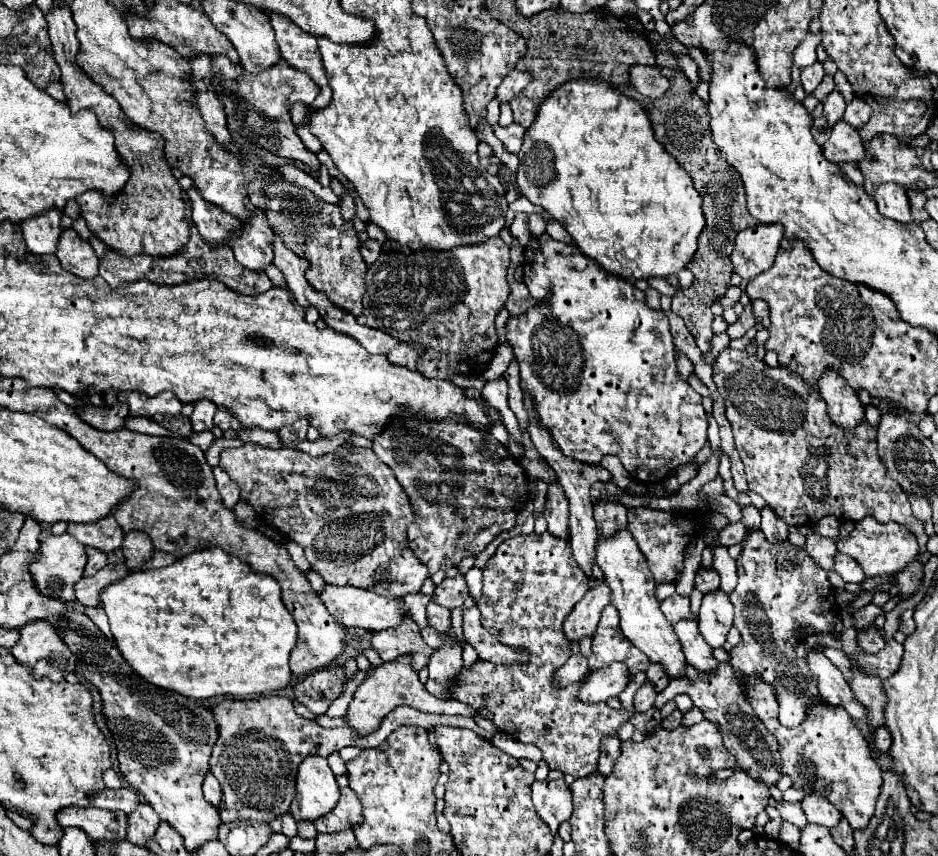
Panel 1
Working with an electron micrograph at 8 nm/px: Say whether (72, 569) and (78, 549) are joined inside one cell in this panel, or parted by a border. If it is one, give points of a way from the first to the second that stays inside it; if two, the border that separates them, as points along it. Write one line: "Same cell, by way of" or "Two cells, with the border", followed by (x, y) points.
Same cell, by way of (67, 560)

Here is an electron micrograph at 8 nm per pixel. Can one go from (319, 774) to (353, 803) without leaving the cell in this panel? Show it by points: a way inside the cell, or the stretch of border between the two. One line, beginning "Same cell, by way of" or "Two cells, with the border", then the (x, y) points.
Two cells, with the border (312, 821), (320, 819), (321, 816), (328, 815), (328, 813), (332, 811), (334, 807), (336, 807), (337, 802), (340, 798), (340, 789)

